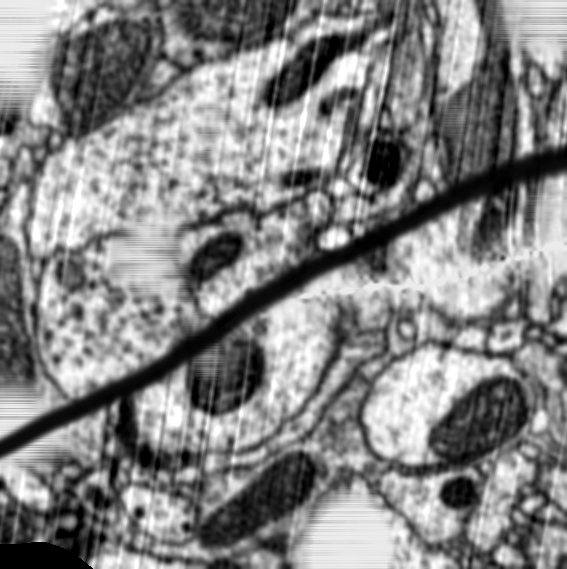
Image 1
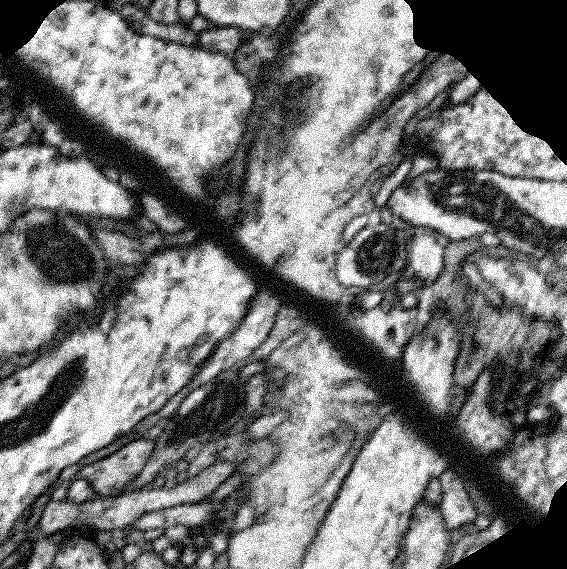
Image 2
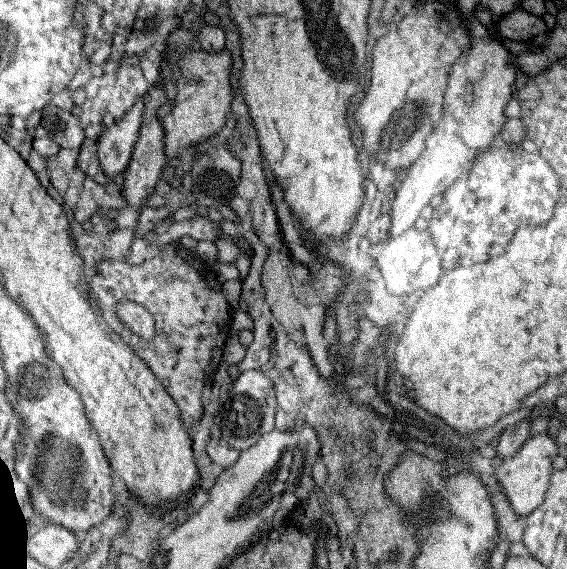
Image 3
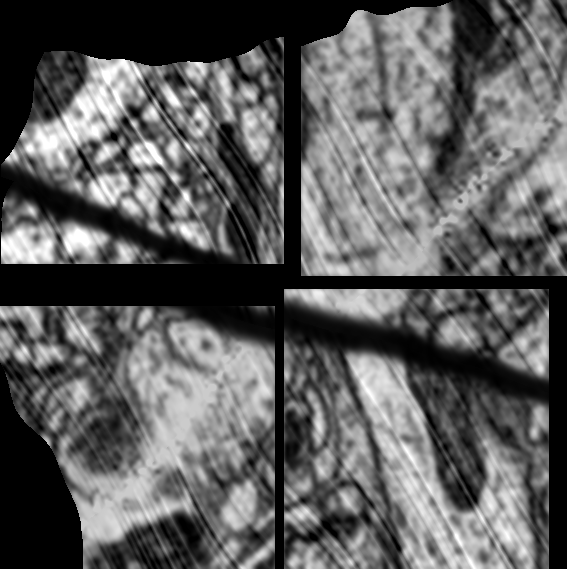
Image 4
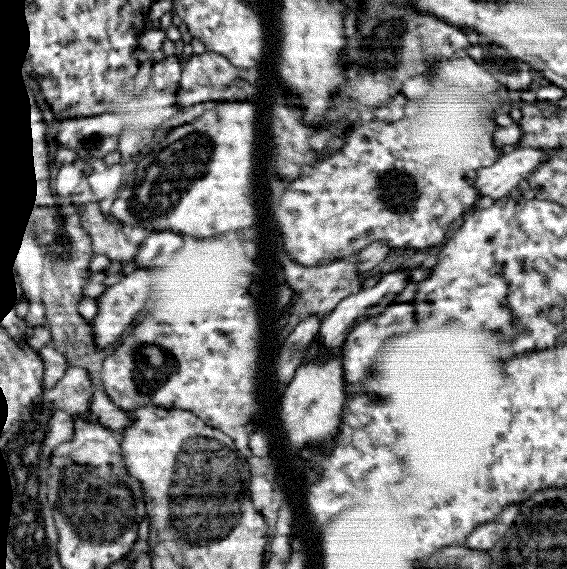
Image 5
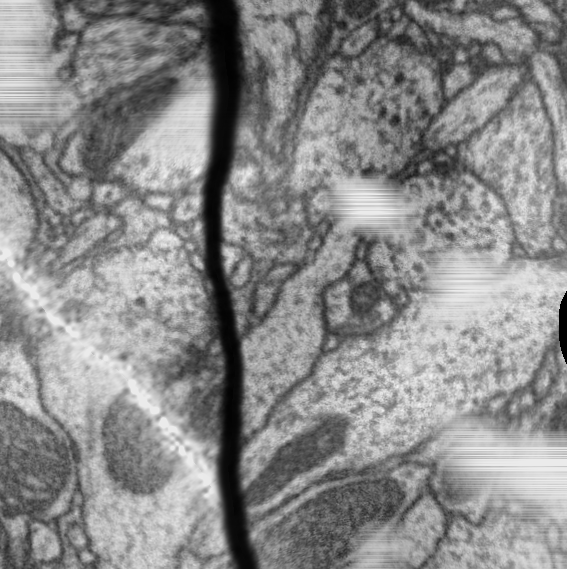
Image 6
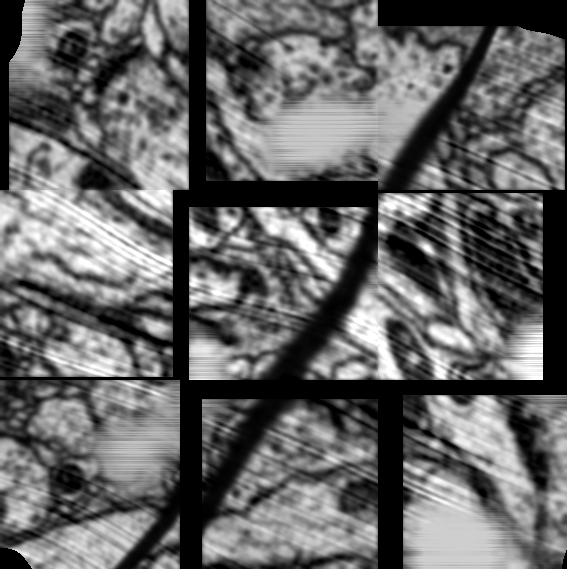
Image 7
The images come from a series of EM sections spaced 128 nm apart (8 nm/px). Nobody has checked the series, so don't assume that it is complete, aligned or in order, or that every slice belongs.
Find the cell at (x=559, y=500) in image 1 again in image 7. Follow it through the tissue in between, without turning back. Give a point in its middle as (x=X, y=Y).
(x=69, y=481)

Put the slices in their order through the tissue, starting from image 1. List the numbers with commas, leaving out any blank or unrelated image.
1, 5, 6, 7, 3, 2, 4

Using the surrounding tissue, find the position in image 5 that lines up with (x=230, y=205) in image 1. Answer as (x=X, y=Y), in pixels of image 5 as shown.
(x=369, y=419)

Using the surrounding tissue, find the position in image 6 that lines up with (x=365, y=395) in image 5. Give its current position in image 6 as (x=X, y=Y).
(x=336, y=348)

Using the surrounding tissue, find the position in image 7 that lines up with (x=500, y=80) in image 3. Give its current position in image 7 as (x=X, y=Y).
(x=179, y=32)

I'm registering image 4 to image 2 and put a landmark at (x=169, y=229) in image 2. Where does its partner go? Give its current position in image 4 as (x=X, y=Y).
(x=407, y=313)

